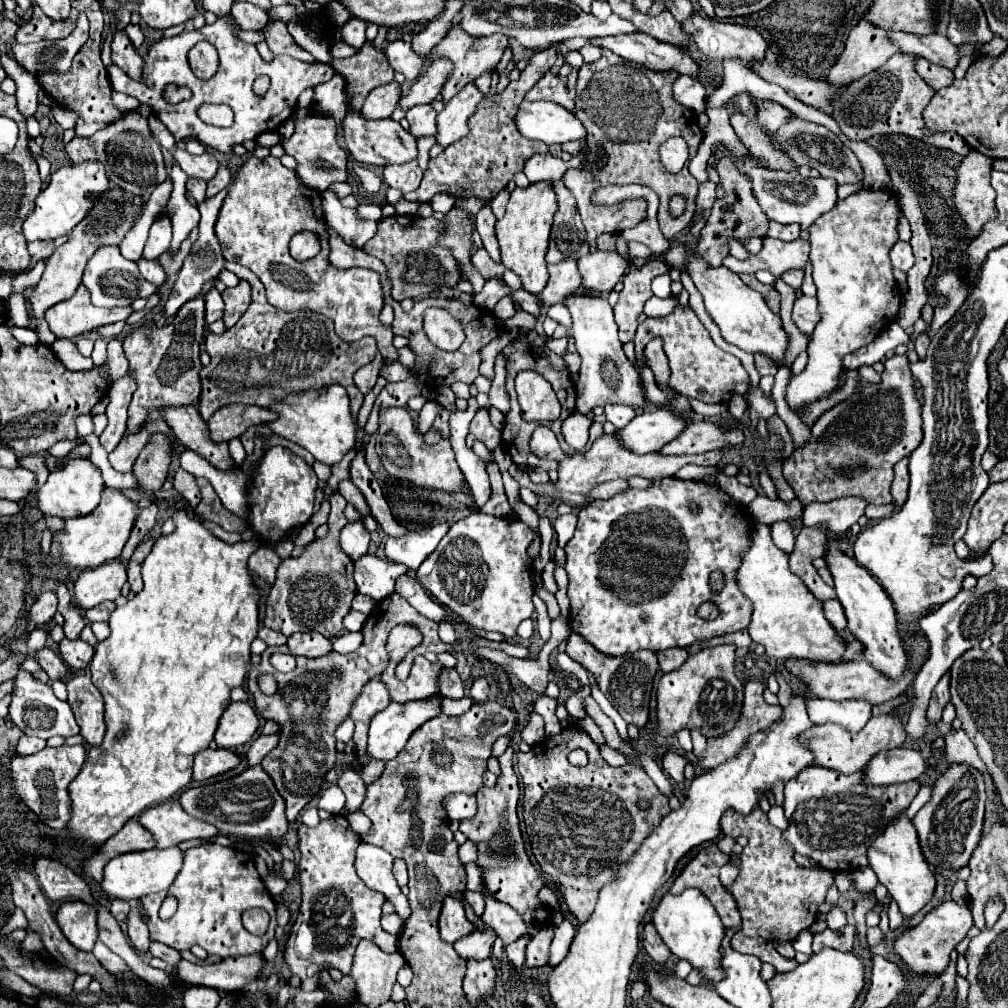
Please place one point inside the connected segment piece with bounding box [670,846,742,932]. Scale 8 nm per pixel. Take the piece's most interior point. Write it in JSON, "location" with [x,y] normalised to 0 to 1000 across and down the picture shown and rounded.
{"location":[696,866]}

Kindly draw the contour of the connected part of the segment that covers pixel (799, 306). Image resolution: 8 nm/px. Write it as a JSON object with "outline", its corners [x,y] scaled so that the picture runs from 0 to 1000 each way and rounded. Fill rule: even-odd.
{"outline":[[[802,294],[790,296],[788,306],[786,306],[786,319],[796,331],[806,331],[810,321],[813,319],[810,296],[802,296]]]}

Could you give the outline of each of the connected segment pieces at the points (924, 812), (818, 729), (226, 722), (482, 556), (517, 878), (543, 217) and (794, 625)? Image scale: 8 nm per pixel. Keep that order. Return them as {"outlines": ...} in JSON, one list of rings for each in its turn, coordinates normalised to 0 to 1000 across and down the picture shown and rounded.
{"outlines":[[[[946,758],[929,774],[923,796],[919,796],[905,812],[905,817],[911,825],[913,843],[925,863],[950,863],[960,857],[966,841],[974,831],[976,794],[976,772],[964,760]]],[[[889,706],[877,710],[865,710],[861,718],[853,726],[841,726],[833,718],[815,718],[808,720],[798,728],[798,736],[806,740],[810,746],[810,758],[825,764],[833,764],[835,768],[845,768],[861,760],[861,756],[877,744],[885,744],[897,738],[897,718]]],[[[230,696],[216,718],[214,738],[216,742],[234,742],[242,740],[258,722],[258,712],[246,696]]],[[[480,508],[464,510],[462,514],[448,520],[446,528],[437,536],[435,544],[413,565],[413,573],[438,601],[456,611],[460,619],[466,619],[466,623],[478,627],[496,627],[502,633],[508,633],[512,631],[514,619],[530,609],[528,554],[524,552],[524,542],[530,538],[530,528],[532,526],[528,526],[518,516],[492,514]]],[[[514,722],[504,726],[506,738],[502,746],[494,752],[496,756],[496,770],[490,782],[478,780],[474,784],[474,806],[470,812],[456,815],[456,825],[472,837],[474,841],[474,851],[472,859],[478,863],[478,877],[480,877],[480,889],[488,889],[494,895],[500,895],[508,899],[514,907],[526,907],[530,911],[530,917],[534,919],[546,919],[546,903],[536,895],[534,885],[544,877],[544,873],[528,859],[522,843],[520,843],[520,833],[516,827],[514,819],[514,810],[512,810],[512,800],[516,792],[516,781],[512,766],[510,766],[510,730]]],[[[532,181],[524,187],[512,187],[506,192],[502,212],[492,220],[492,236],[496,242],[498,262],[508,268],[518,278],[518,286],[526,292],[534,292],[540,288],[544,270],[542,270],[542,248],[548,216],[552,210],[552,192],[548,190],[548,181]]],[[[750,520],[746,528],[746,544],[740,548],[736,562],[732,563],[732,581],[738,591],[748,599],[746,617],[742,627],[750,639],[760,643],[762,653],[770,655],[806,655],[806,657],[829,657],[837,649],[835,631],[817,613],[815,597],[806,593],[806,587],[782,565],[782,550],[772,546],[764,534],[764,522]]]]}

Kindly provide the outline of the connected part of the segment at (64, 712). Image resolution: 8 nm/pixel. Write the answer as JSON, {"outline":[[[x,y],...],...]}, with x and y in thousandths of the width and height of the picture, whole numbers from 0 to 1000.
{"outline":[[[20,665],[18,671],[16,671],[16,681],[12,685],[12,698],[10,698],[10,712],[12,716],[28,730],[36,730],[36,732],[52,732],[52,730],[62,730],[62,732],[67,732],[67,730],[75,730],[79,726],[75,714],[73,714],[73,708],[67,700],[67,696],[62,696],[54,690],[52,683],[48,679],[42,679],[42,677],[36,677],[32,673],[30,667],[26,665]]]}

